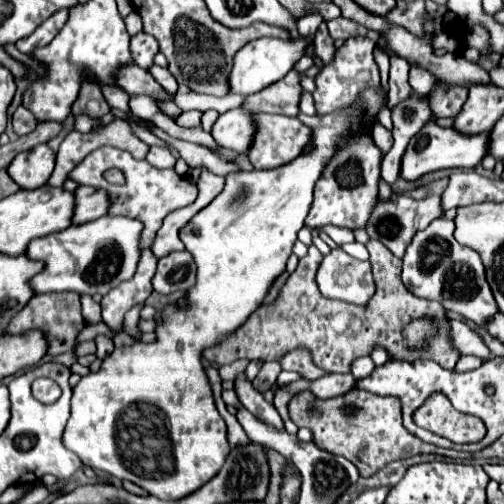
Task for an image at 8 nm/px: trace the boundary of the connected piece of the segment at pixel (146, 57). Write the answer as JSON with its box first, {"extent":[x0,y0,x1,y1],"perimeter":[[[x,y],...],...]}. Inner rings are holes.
{"extent":[130,33,160,69],"perimeter":[[[148,33],[134,35],[132,41],[130,41],[130,49],[132,49],[132,55],[134,55],[134,63],[138,67],[144,67],[144,69],[154,65],[154,57],[160,51],[156,39]]]}

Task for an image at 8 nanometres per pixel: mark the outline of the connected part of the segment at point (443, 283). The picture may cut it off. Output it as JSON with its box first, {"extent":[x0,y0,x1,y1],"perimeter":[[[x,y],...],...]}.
{"extent":[402,219,498,327],"perimeter":[[[434,219],[424,231],[418,231],[404,255],[402,283],[412,291],[412,295],[428,301],[438,301],[446,311],[460,313],[462,317],[486,327],[498,313],[494,295],[488,287],[484,265],[480,255],[454,239],[454,221]]]}

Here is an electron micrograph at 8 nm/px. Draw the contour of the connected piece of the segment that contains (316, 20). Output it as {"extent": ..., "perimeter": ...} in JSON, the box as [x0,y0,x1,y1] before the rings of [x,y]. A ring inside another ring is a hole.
{"extent":[298,15,324,35],"perimeter":[[[306,15],[306,17],[302,17],[302,19],[298,21],[298,31],[300,31],[300,35],[316,33],[322,21],[324,21],[324,19],[322,19],[320,15]]]}

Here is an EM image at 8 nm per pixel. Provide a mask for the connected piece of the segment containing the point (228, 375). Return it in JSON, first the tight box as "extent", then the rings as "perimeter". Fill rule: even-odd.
{"extent":[220,359,250,381],"perimeter":[[[242,359],[242,361],[234,361],[228,365],[224,365],[224,367],[220,367],[220,377],[222,377],[222,381],[234,381],[234,377],[240,373],[240,371],[244,371],[248,366],[250,361],[248,359]]]}

